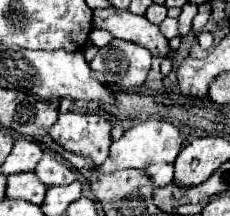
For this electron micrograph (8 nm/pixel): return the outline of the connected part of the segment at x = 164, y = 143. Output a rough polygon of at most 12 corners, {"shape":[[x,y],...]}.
{"shape":[[166,119],[136,121],[112,143],[102,173],[144,169],[156,187],[174,179],[182,149]]}

